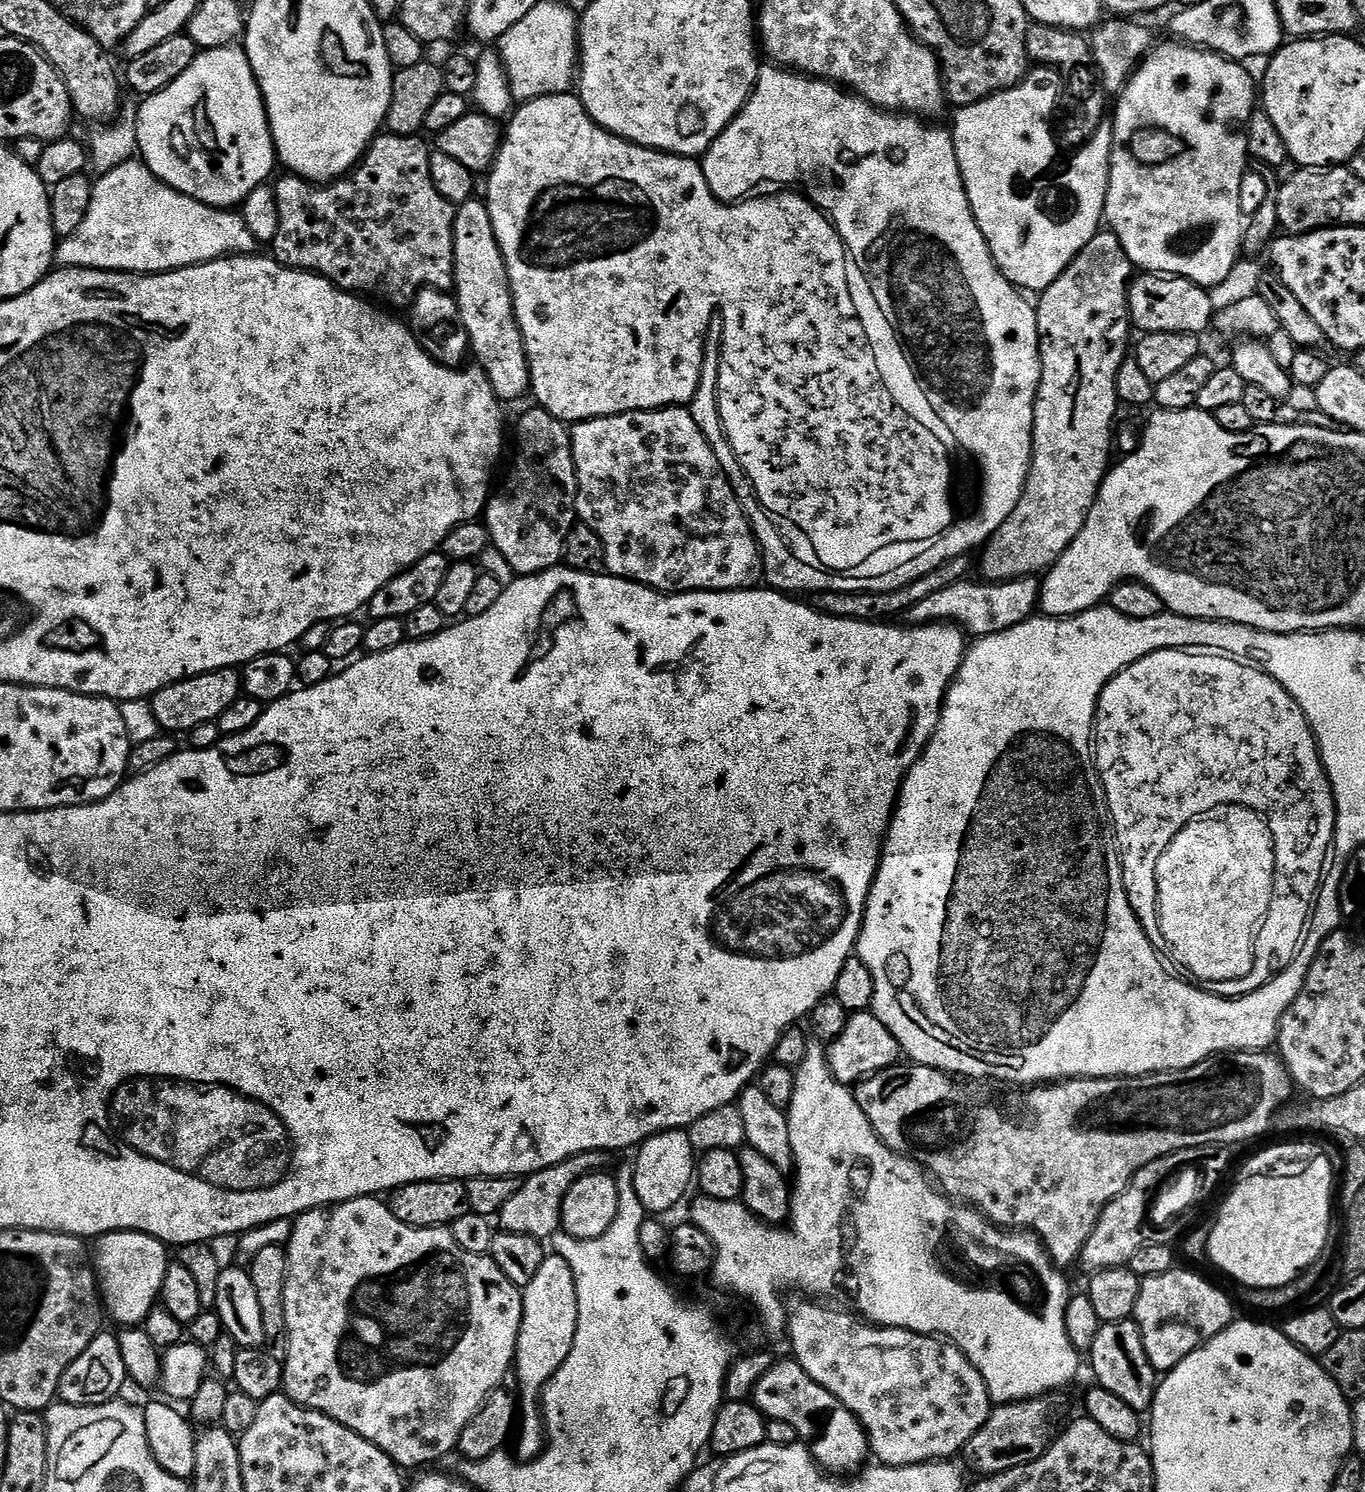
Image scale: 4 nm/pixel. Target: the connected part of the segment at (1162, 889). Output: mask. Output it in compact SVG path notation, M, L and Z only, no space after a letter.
M1227 804L1218 806L1198 818L1194 818L1184 829L1176 833L1174 842L1166 846L1162 858L1158 858L1158 870L1156 871L1156 885L1158 886L1158 914L1160 915L1160 940L1168 947L1168 952L1189 972L1189 977L1203 982L1230 982L1231 980L1241 980L1250 974L1252 963L1254 962L1254 946L1256 945L1256 932L1260 924L1266 918L1270 910L1270 902L1274 894L1274 882L1276 881L1276 855L1274 854L1274 842L1270 834L1270 826L1267 820L1260 813L1243 808L1237 804Z

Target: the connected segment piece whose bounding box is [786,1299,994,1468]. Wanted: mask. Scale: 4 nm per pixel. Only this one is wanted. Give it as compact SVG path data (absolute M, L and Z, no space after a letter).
M800 1300L793 1308L791 1305L787 1309L786 1331L788 1331L789 1338L792 1339L791 1355L802 1366L802 1370L806 1370L806 1374L810 1374L810 1378L814 1378L814 1382L818 1382L818 1386L830 1390L830 1394L834 1394L834 1398L838 1398L860 1419L860 1425L864 1427L864 1433L868 1435L871 1455L877 1456L880 1459L877 1461L881 1465L889 1468L901 1468L915 1464L928 1464L931 1460L952 1460L955 1457L955 1452L963 1453L967 1449L970 1438L974 1438L974 1434L978 1434L978 1430L982 1430L982 1426L987 1422L988 1415L992 1413L994 1405L988 1396L988 1387L982 1374L978 1374L976 1367L960 1353L955 1344L945 1342L936 1336L923 1336L921 1332L911 1332L905 1328L881 1328L874 1324L862 1322L861 1317L851 1311L838 1310L840 1312L835 1312L834 1309L820 1304L824 1302L808 1300Z

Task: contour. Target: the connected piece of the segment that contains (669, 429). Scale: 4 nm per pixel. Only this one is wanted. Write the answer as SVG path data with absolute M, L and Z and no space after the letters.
M687 407L655 408L653 412L623 412L617 416L603 416L597 420L582 420L571 425L572 453L576 467L576 515L579 523L590 526L598 538L602 538L604 547L604 566L607 575L621 576L623 580L632 580L655 588L658 592L675 594L677 592L738 592L745 588L755 588L761 583L760 564L762 549L752 524L744 513L739 495L732 489L710 442L702 434L698 422L694 422Z

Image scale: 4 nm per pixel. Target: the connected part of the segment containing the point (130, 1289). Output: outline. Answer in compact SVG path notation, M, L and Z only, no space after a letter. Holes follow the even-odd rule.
M108 1232L94 1244L96 1283L104 1311L120 1326L140 1326L157 1307L170 1263L169 1249L145 1232ZM96 1244L96 1248L95 1248Z

